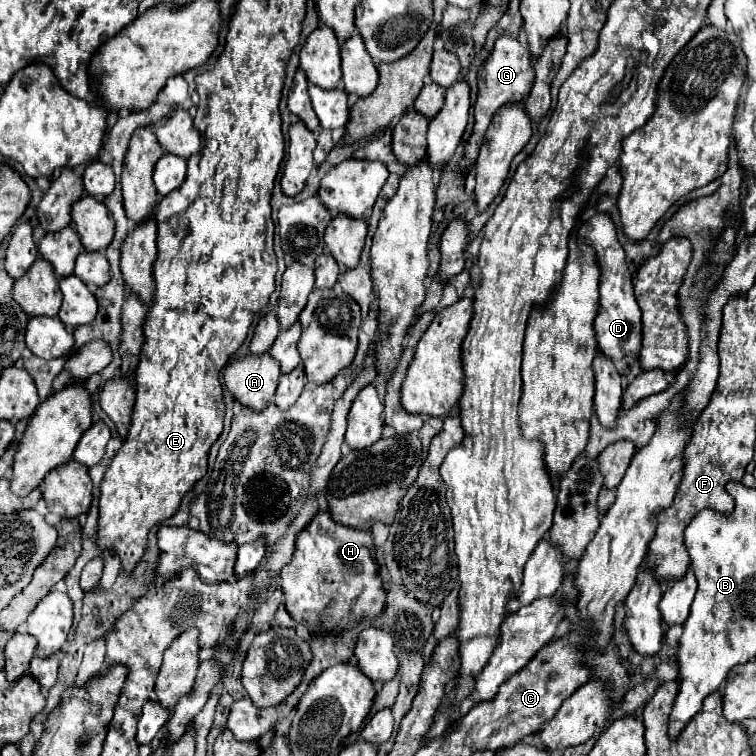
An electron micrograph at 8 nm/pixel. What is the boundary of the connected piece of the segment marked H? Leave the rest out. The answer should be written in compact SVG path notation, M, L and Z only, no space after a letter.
M317 512L313 520L297 534L295 554L281 570L281 588L285 594L285 608L295 622L305 620L311 632L325 630L349 630L363 618L373 618L385 608L385 588L379 578L379 564L375 560L375 548L371 534L351 526L343 526L331 518L329 512Z

